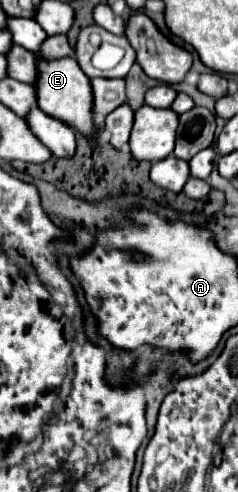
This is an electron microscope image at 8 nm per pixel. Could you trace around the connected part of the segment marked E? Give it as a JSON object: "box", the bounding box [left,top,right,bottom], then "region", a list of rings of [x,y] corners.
{"box":[35,55,95,141],"region":[[[37,55],[35,67],[37,67],[37,81],[35,81],[37,107],[55,119],[61,119],[77,133],[93,141],[95,125],[93,125],[93,111],[91,111],[91,83],[89,77],[77,65],[77,61],[71,57],[43,59],[41,55]]]}

